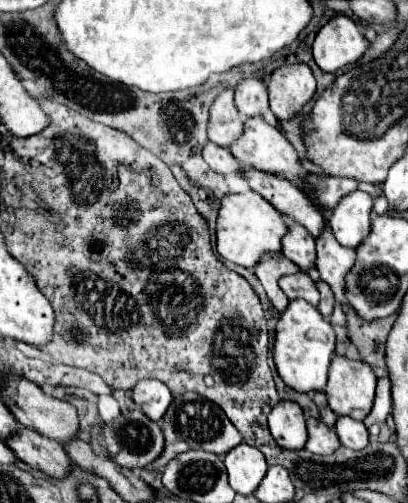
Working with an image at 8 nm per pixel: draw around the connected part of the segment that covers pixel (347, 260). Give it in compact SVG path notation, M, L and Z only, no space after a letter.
M329 223L315 239L317 243L317 271L325 283L333 289L337 301L345 303L345 275L353 267L355 251L349 247L341 247L331 233Z

